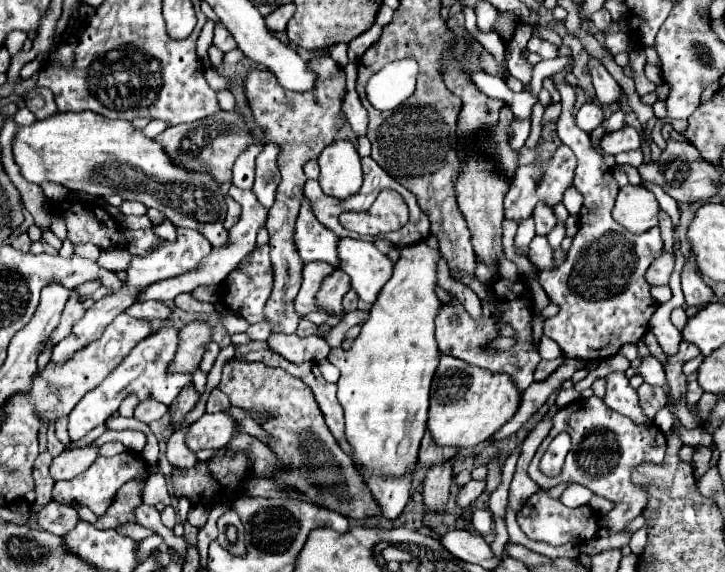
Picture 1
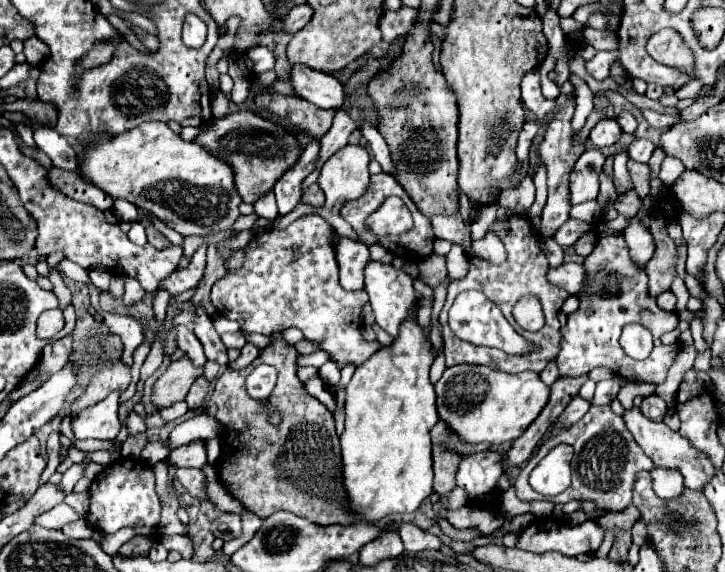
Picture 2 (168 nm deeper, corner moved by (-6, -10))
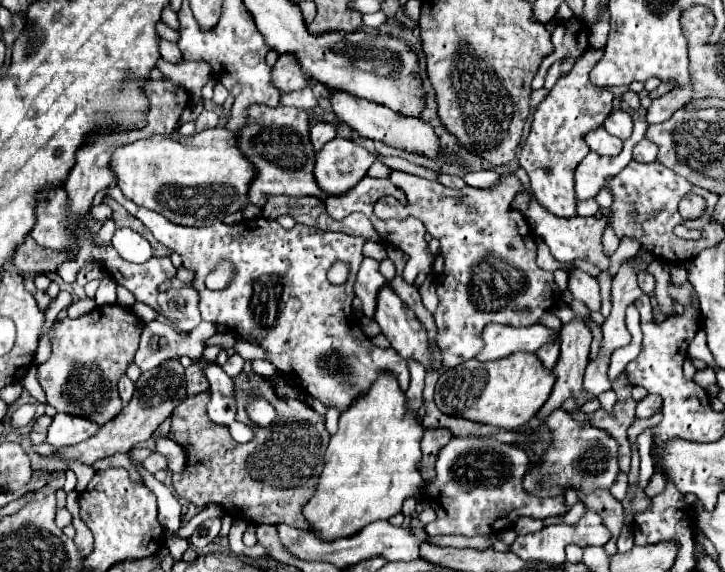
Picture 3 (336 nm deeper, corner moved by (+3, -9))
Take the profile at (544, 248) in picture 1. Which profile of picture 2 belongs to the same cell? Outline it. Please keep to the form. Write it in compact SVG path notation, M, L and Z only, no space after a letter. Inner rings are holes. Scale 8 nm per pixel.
M565 262L557 268L549 268L547 272L547 280L567 290L569 294L577 294L583 288L583 278L585 278L585 270L581 264L575 262Z

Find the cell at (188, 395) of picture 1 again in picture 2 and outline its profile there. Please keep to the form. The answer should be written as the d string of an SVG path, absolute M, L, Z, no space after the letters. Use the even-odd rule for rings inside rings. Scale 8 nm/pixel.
M201 376L201 378L197 378L193 382L193 386L191 386L191 390L189 390L187 398L185 398L189 410L199 410L203 406L203 402L205 402L207 394L209 394L209 382Z

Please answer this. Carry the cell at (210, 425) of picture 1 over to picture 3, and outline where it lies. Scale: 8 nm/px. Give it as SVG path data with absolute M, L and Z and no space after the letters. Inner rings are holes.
M152 453L152 455L146 457L140 465L142 465L148 473L156 473L158 469L166 469L166 459L164 459L160 453Z

